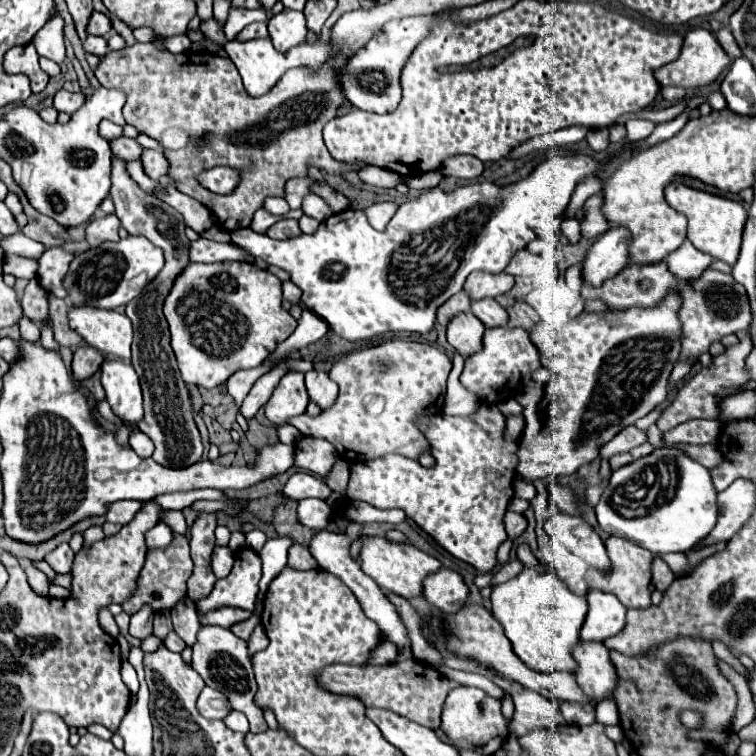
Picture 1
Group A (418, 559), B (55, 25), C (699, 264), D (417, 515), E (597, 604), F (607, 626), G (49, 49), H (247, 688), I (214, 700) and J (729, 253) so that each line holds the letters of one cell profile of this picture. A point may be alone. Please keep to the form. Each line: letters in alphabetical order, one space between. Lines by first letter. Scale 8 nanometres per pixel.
A
B G
C
D
E F
H
I
J

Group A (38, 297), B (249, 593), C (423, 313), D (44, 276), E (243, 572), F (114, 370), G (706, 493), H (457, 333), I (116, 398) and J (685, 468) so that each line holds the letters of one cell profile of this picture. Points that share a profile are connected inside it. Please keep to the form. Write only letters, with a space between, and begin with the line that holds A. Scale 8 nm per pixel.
A
B E
C
D
F I
G J
H

